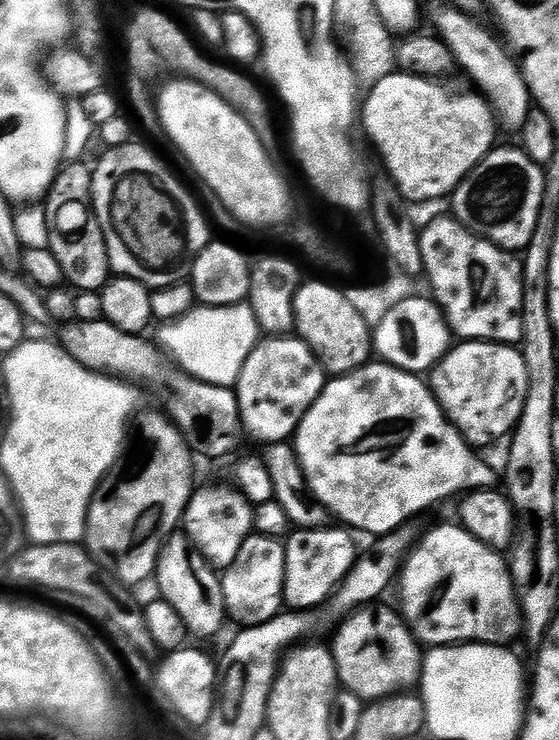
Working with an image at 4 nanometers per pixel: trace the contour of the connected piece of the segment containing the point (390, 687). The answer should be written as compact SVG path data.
M365 606L351 613L335 629L336 641L330 644L339 683L364 702L385 700L422 680L422 648L412 629L397 609L376 607L380 606Z

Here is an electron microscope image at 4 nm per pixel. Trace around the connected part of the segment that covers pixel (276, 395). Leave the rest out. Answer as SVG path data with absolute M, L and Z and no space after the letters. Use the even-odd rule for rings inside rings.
M285 334L275 338L264 338L257 343L256 349L250 354L250 358L246 358L246 366L242 366L242 374L240 375L239 382L234 386L234 391L238 402L240 403L240 422L245 433L248 432L257 440L261 446L267 446L269 444L283 444L291 441L296 434L296 428L302 422L302 418L307 416L309 410L316 405L316 399L320 397L320 393L324 391L326 383L326 369L321 364L320 359L317 358L310 350L310 346L302 339L293 338L291 335Z

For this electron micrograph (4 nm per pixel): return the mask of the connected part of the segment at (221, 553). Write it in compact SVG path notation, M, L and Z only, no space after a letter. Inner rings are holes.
M197 487L182 521L183 531L192 541L193 549L217 570L232 565L234 558L238 558L238 550L242 550L242 542L254 532L254 506L243 492L232 488Z

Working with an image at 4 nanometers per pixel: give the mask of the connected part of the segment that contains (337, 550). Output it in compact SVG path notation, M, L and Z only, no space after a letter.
M343 527L296 530L284 544L286 574L284 575L284 602L292 610L319 608L332 599L333 592L350 574L358 559L353 533Z

